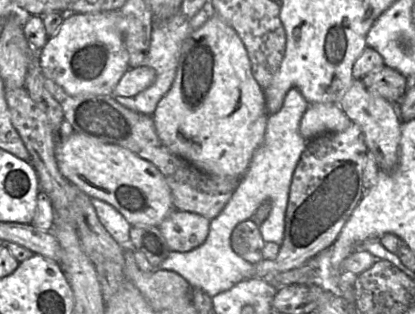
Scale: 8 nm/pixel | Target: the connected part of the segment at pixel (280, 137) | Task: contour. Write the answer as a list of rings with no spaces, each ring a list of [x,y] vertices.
[[[291,88],[287,92],[280,111],[268,114],[264,140],[253,154],[249,167],[231,199],[221,213],[210,221],[209,234],[205,242],[188,252],[171,251],[156,269],[178,273],[192,288],[200,288],[211,297],[253,277],[254,265],[233,251],[231,234],[240,222],[253,218],[261,203],[270,203],[270,214],[259,225],[259,230],[265,243],[275,242],[280,246],[283,242],[290,185],[307,144],[307,140],[299,133],[299,123],[309,105],[297,88]]]

